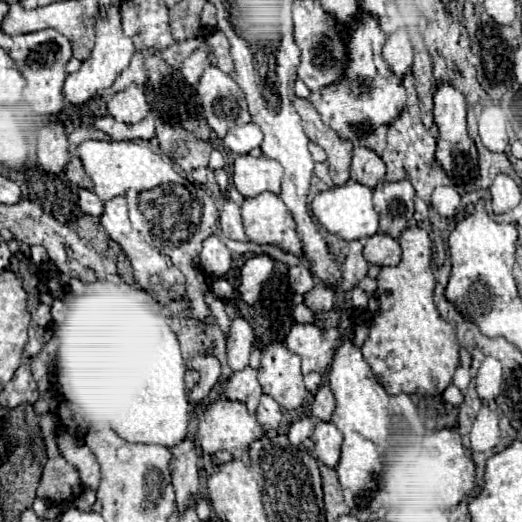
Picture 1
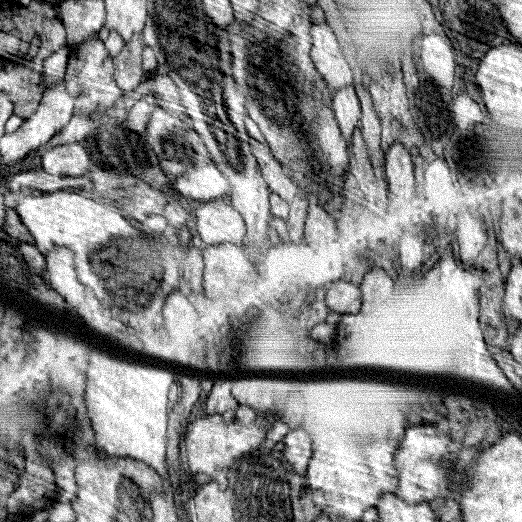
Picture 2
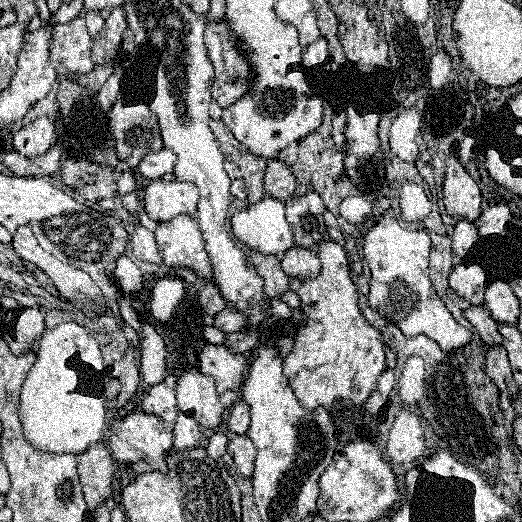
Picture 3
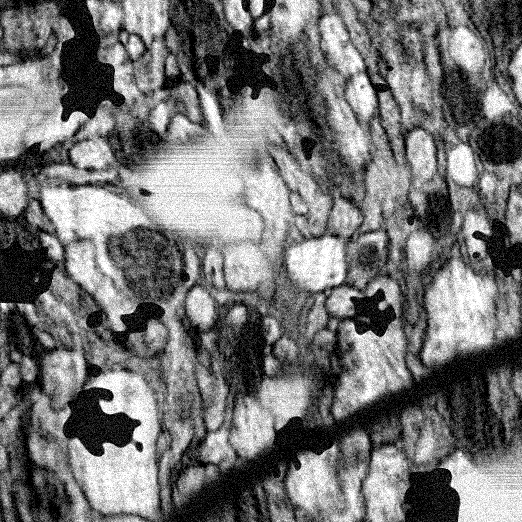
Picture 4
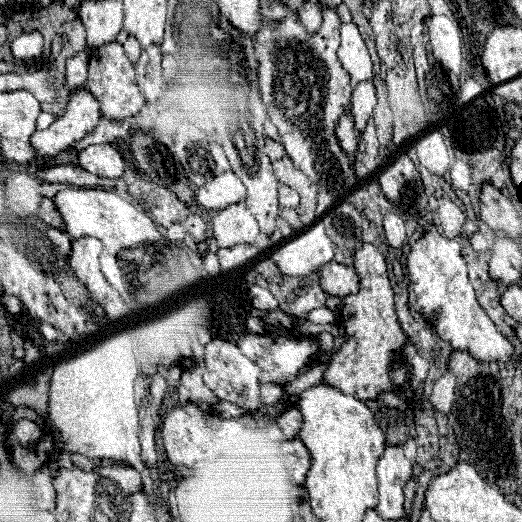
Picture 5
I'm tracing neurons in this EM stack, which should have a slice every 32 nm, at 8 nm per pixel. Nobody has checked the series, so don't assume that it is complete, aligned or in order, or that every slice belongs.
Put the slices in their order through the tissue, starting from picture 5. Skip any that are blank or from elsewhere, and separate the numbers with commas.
5, 2, 4, 1, 3

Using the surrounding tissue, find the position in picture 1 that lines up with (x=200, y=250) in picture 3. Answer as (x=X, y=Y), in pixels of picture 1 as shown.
(x=286, y=231)

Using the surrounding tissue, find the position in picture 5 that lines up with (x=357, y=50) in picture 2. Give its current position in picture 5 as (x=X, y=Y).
(x=377, y=40)

